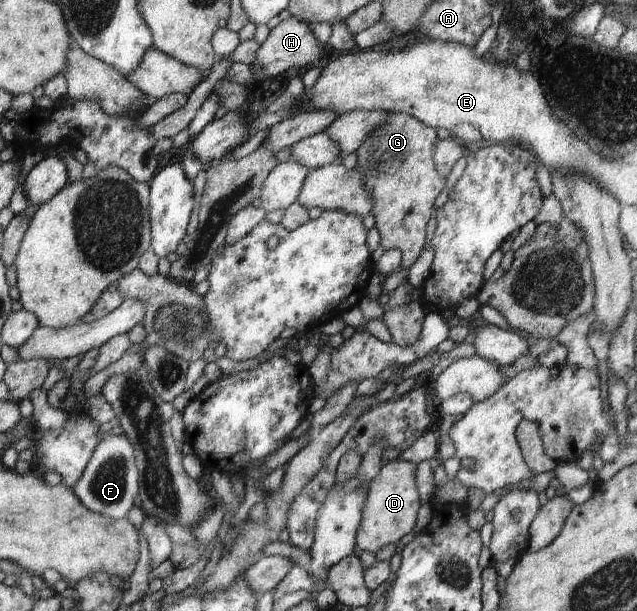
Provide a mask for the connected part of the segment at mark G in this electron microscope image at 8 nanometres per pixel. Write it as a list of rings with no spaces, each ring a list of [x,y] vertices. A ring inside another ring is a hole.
[[[396,111],[389,113],[389,120],[375,128],[355,150],[356,167],[363,175],[365,190],[373,198],[371,214],[381,234],[379,245],[385,250],[399,250],[402,268],[411,268],[419,258],[434,220],[435,198],[445,187],[446,178],[439,176],[433,160],[437,141],[434,128]]]

